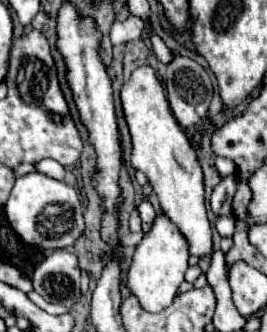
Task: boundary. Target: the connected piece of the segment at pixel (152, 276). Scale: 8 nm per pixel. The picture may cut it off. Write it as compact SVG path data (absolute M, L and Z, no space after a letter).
M162 214L154 220L152 230L138 244L130 268L126 272L126 288L140 300L146 312L160 312L168 308L174 300L178 286L184 282L184 272L188 270L188 244L178 228Z

